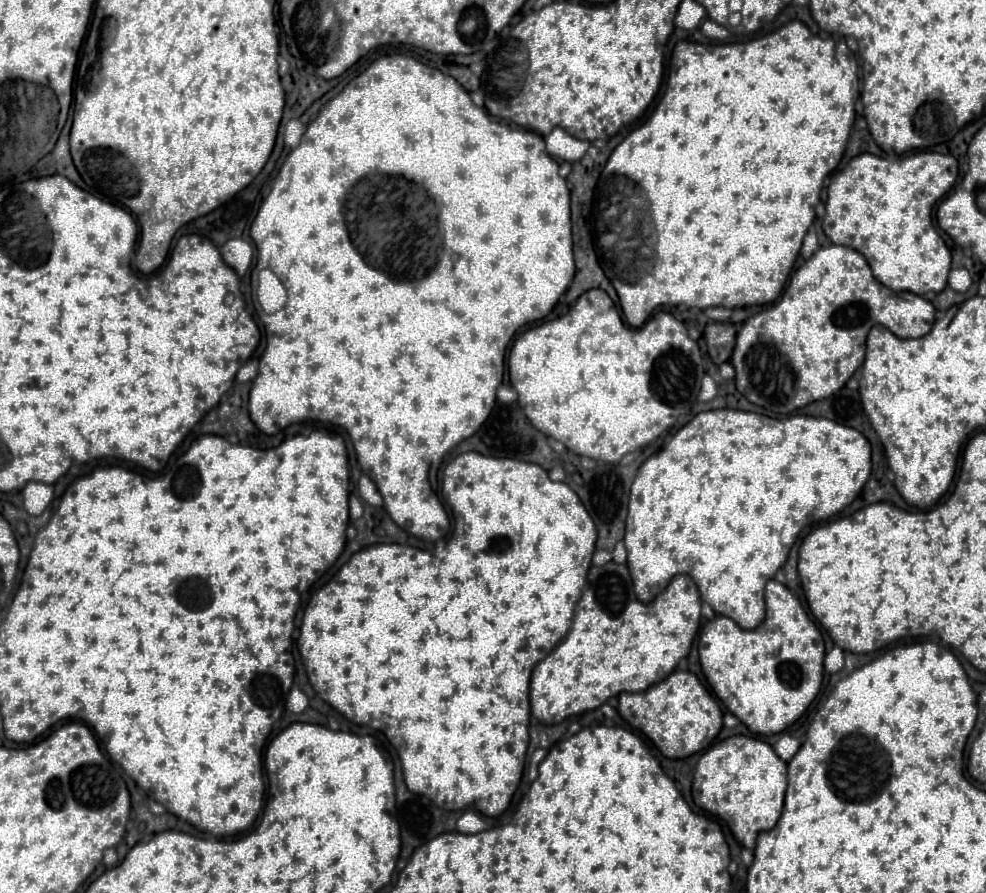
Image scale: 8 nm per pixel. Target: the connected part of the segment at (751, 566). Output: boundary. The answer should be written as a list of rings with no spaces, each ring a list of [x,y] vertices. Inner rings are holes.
[[[731,408],[699,412],[689,424],[685,424],[667,442],[667,446],[663,450],[649,456],[641,464],[641,468],[639,468],[639,472],[631,484],[629,514],[627,514],[627,528],[625,528],[623,542],[627,548],[627,566],[629,566],[629,572],[633,576],[633,586],[635,586],[637,598],[641,602],[649,602],[651,598],[655,598],[659,592],[665,590],[665,586],[669,584],[669,580],[673,576],[689,574],[695,580],[703,602],[707,602],[717,614],[733,618],[745,630],[757,628],[765,618],[765,596],[763,596],[765,584],[785,564],[787,554],[789,554],[793,542],[797,540],[799,532],[805,526],[809,526],[811,522],[827,520],[827,518],[835,516],[837,512],[841,512],[847,504],[851,504],[855,500],[855,496],[859,494],[859,490],[863,488],[863,484],[867,482],[869,472],[871,472],[871,446],[869,446],[867,438],[863,434],[859,434],[855,428],[841,426],[833,420],[817,418],[817,416],[791,416],[785,420],[777,420],[777,418],[769,418],[763,414],[731,410]]]

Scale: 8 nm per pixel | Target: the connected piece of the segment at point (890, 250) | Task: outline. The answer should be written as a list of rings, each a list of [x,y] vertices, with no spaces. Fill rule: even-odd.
[[[929,150],[913,152],[913,154],[907,154],[907,156],[899,158],[899,160],[887,160],[887,158],[873,156],[873,154],[859,154],[859,156],[855,156],[843,170],[839,170],[837,174],[831,176],[831,184],[829,184],[829,188],[827,188],[829,198],[827,198],[827,204],[825,204],[827,214],[825,214],[825,218],[823,218],[823,232],[829,236],[829,240],[831,240],[833,244],[851,246],[851,248],[859,250],[859,252],[867,258],[867,262],[869,262],[869,266],[871,266],[871,270],[873,270],[873,274],[875,274],[875,278],[877,278],[881,284],[885,284],[887,288],[891,288],[891,290],[895,290],[895,292],[901,292],[901,290],[903,290],[903,292],[913,292],[913,294],[919,294],[919,296],[923,296],[923,294],[927,294],[927,292],[941,292],[941,290],[947,286],[947,276],[949,276],[949,270],[951,270],[951,254],[949,254],[949,250],[947,250],[947,246],[945,246],[945,242],[943,242],[943,238],[941,238],[941,236],[937,234],[937,230],[933,228],[933,218],[931,218],[931,214],[933,214],[933,206],[937,204],[937,200],[941,200],[955,185],[958,178],[957,170],[958,162],[951,154],[939,154],[939,152]]]

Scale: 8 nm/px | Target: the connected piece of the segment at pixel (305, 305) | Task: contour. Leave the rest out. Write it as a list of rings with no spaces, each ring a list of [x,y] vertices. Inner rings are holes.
[[[402,53],[384,55],[371,62],[367,70],[363,70],[333,100],[329,100],[319,110],[317,118],[307,126],[301,144],[285,158],[271,192],[263,200],[251,226],[250,235],[257,246],[256,264],[251,270],[253,302],[267,338],[265,352],[259,358],[257,378],[253,380],[249,392],[248,410],[253,423],[265,434],[277,434],[289,424],[305,420],[323,420],[345,428],[355,446],[358,463],[377,484],[389,516],[417,538],[429,542],[443,538],[449,530],[449,518],[435,492],[438,478],[429,478],[429,474],[439,469],[447,453],[446,446],[436,444],[449,444],[451,450],[455,444],[479,430],[495,405],[497,388],[503,381],[505,350],[515,330],[527,322],[547,316],[571,284],[575,276],[575,262],[569,192],[566,179],[559,176],[557,162],[545,152],[543,138],[527,130],[513,130],[505,124],[493,122],[484,108],[473,104],[469,92],[453,76],[429,68]],[[261,270],[273,270],[289,292],[287,306],[273,314],[265,314],[257,298]]]

